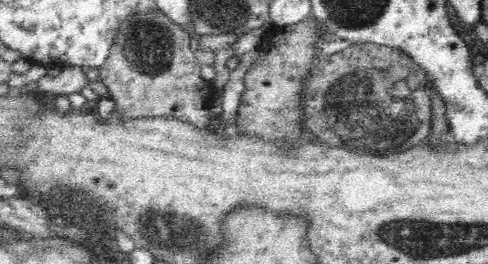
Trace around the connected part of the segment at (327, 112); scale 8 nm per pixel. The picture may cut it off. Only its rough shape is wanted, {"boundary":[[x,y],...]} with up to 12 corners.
{"boundary":[[395,47],[319,59],[305,128],[331,148],[424,144],[425,71]]}

